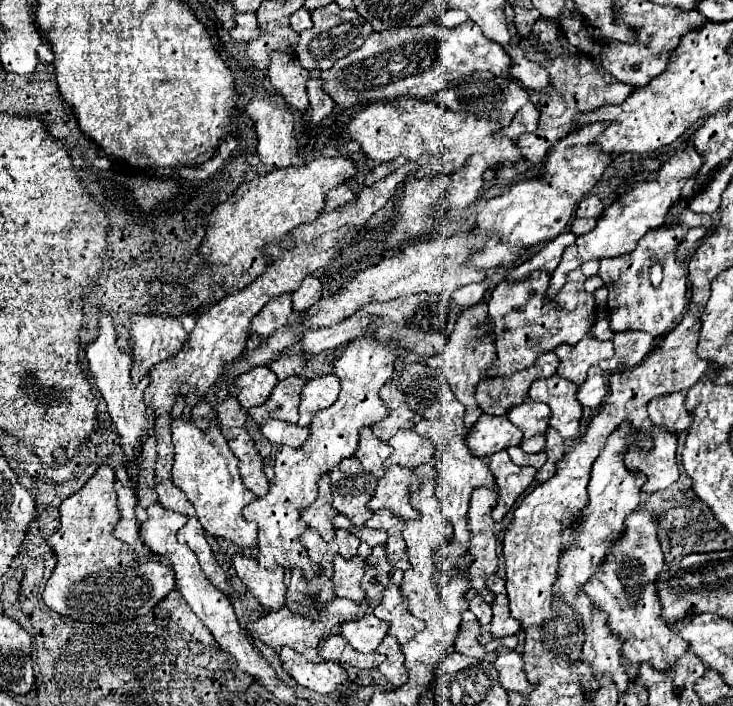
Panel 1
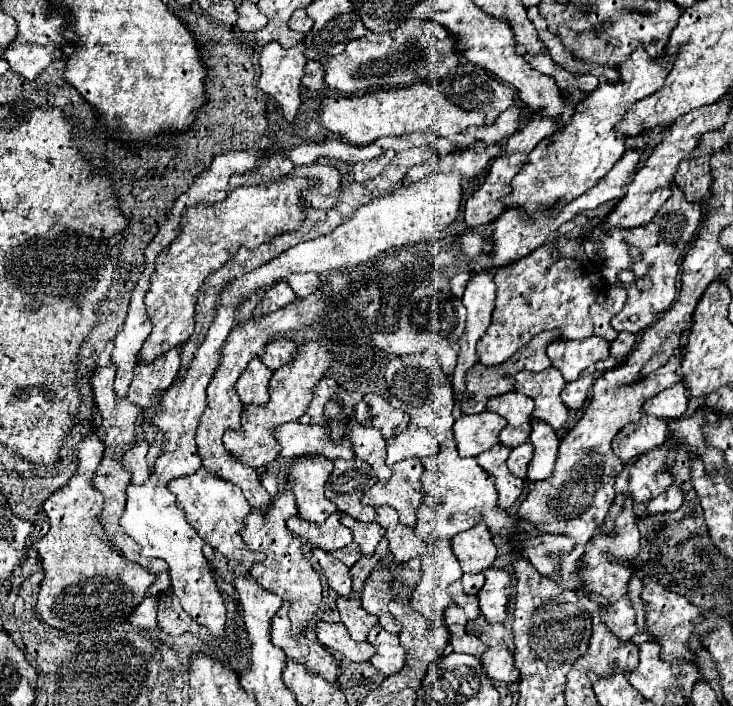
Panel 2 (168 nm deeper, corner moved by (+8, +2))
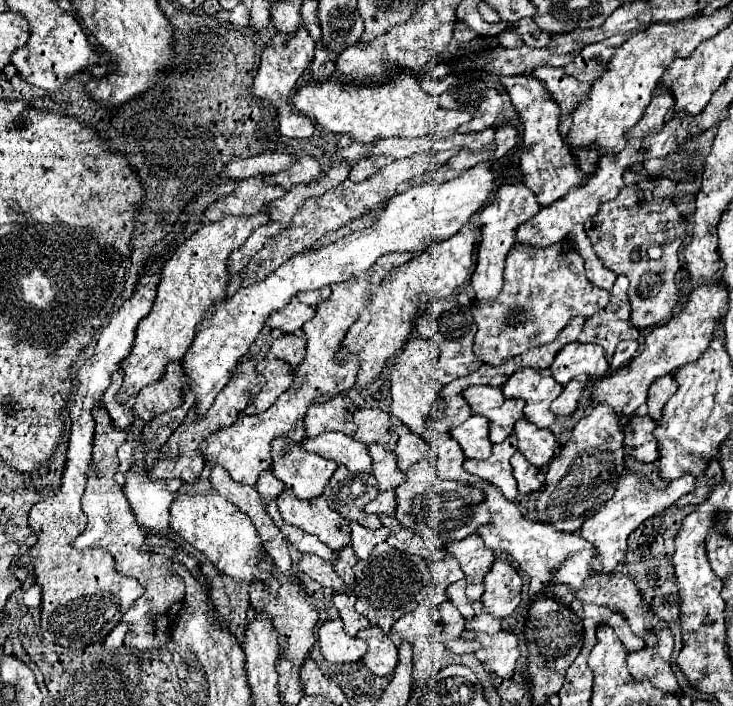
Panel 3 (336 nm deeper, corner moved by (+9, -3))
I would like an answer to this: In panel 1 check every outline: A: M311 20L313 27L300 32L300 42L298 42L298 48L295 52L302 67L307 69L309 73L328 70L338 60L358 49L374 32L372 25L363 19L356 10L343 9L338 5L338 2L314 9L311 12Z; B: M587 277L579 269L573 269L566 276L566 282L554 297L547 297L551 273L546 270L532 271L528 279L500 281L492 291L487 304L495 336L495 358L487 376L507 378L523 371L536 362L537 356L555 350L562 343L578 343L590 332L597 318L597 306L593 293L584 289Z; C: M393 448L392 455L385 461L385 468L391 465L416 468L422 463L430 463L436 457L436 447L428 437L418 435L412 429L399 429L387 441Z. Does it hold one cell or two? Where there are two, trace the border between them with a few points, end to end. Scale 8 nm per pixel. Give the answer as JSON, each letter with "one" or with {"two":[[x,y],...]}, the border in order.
{"A":"one","B":"one","C":"one"}

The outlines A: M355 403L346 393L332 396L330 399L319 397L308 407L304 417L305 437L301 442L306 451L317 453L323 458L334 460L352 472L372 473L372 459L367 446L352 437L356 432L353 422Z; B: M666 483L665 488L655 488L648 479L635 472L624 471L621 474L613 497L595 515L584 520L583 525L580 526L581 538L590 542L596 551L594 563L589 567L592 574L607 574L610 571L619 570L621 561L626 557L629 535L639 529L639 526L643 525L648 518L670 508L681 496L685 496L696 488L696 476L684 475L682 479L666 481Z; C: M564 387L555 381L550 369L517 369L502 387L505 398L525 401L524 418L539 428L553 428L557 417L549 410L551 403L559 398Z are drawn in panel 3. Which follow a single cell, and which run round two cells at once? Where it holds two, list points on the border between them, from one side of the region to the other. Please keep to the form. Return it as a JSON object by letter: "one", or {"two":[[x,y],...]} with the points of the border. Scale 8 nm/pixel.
{"A":{"two":[[351,436],[346,435],[342,431],[324,431],[318,435],[305,437]]},"B":"one","C":"one"}

